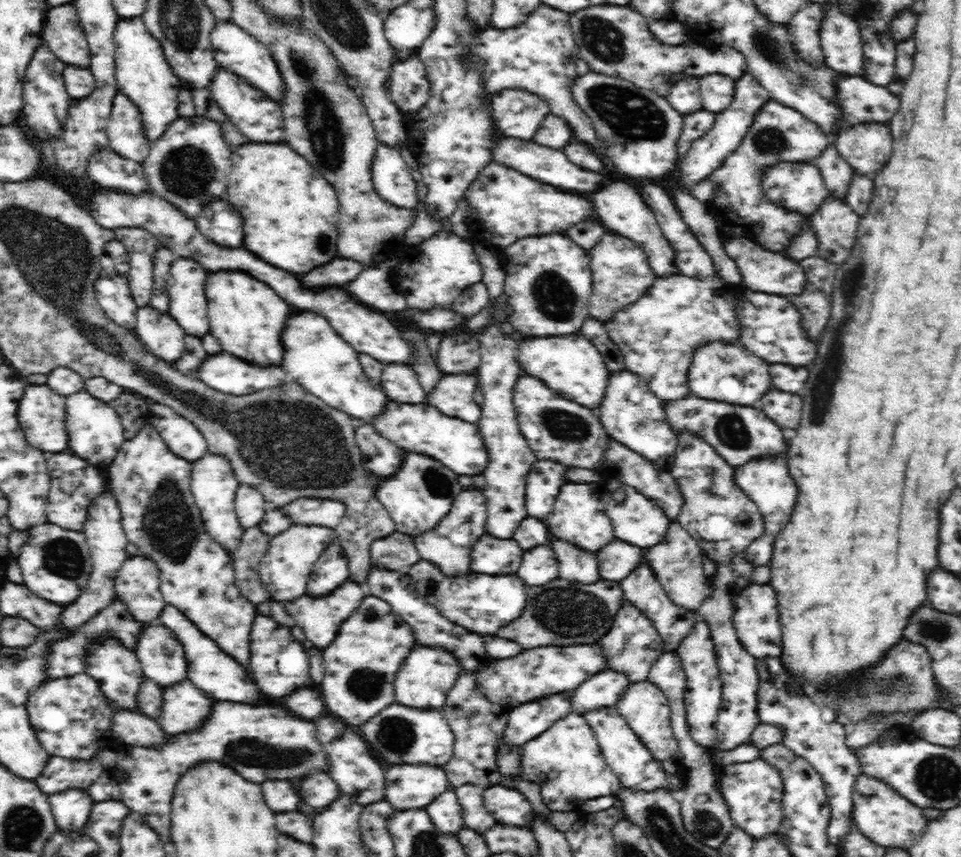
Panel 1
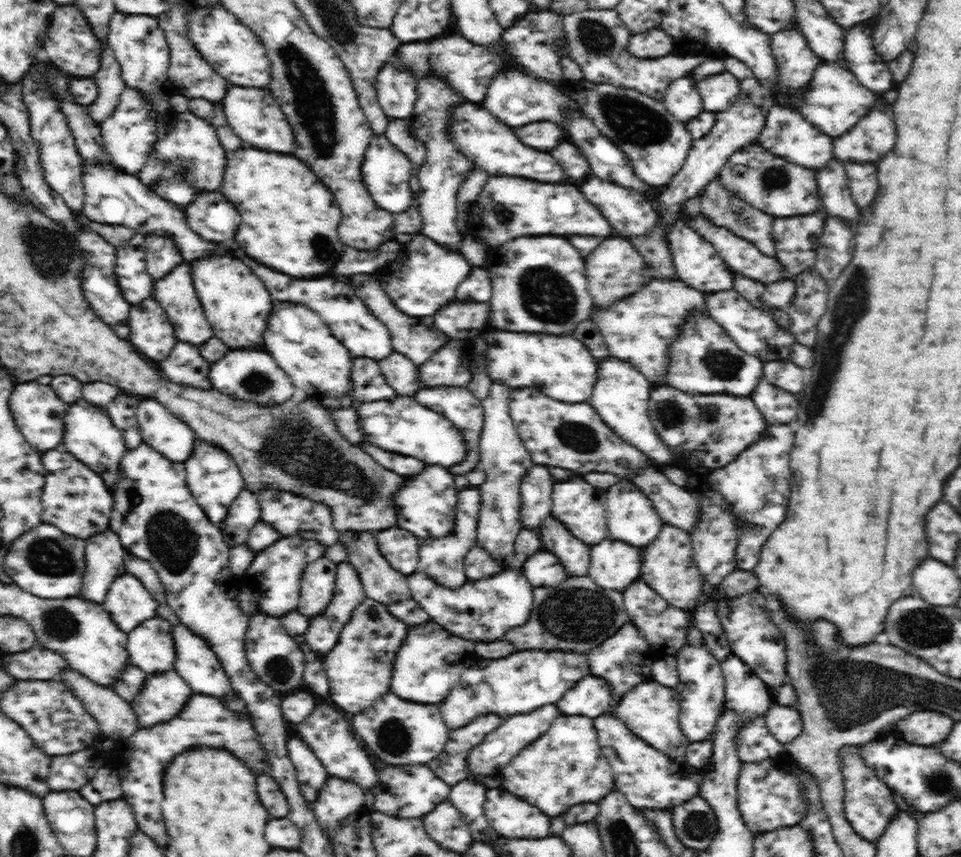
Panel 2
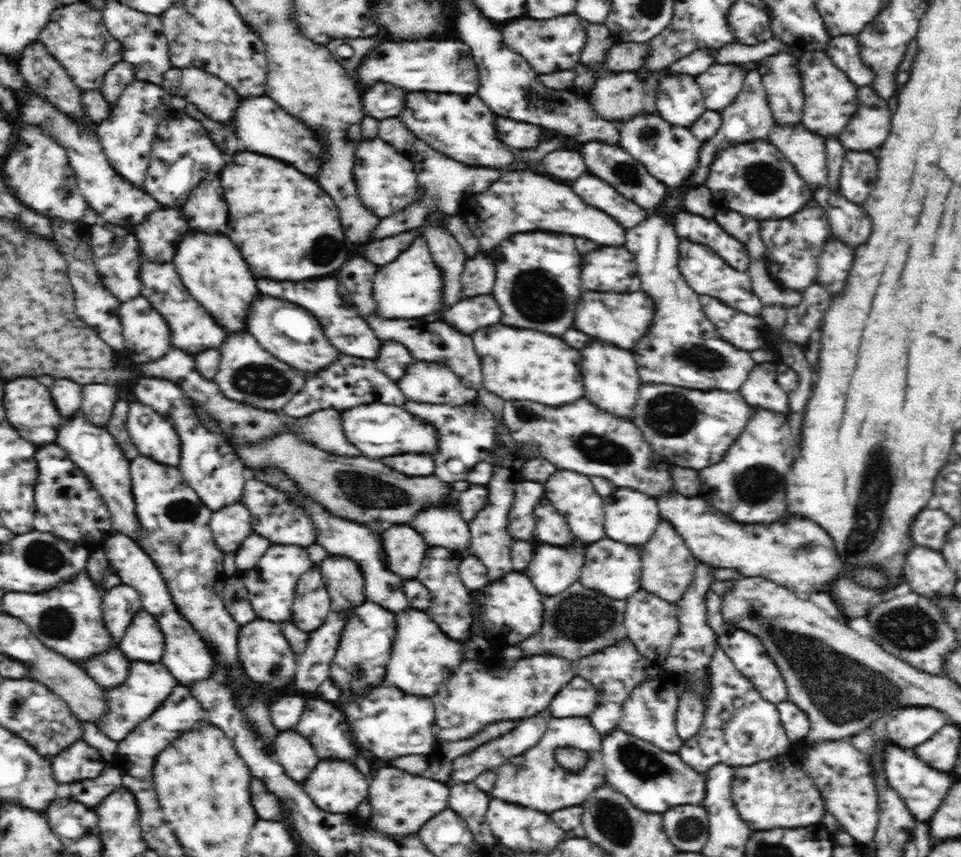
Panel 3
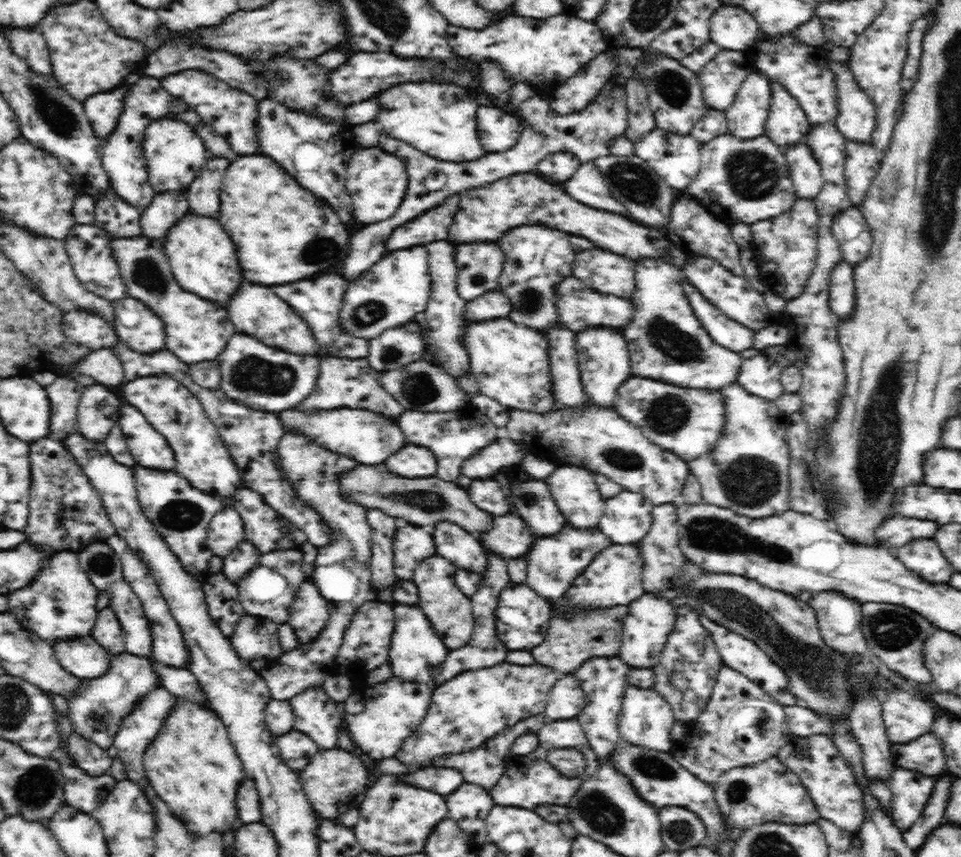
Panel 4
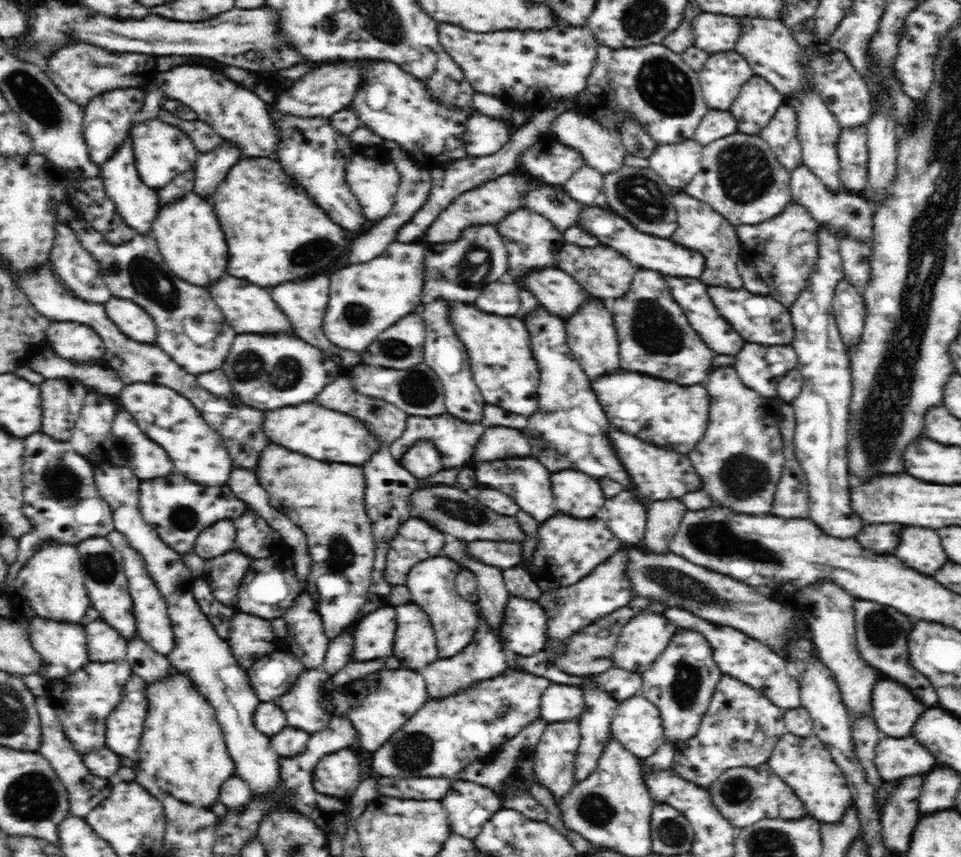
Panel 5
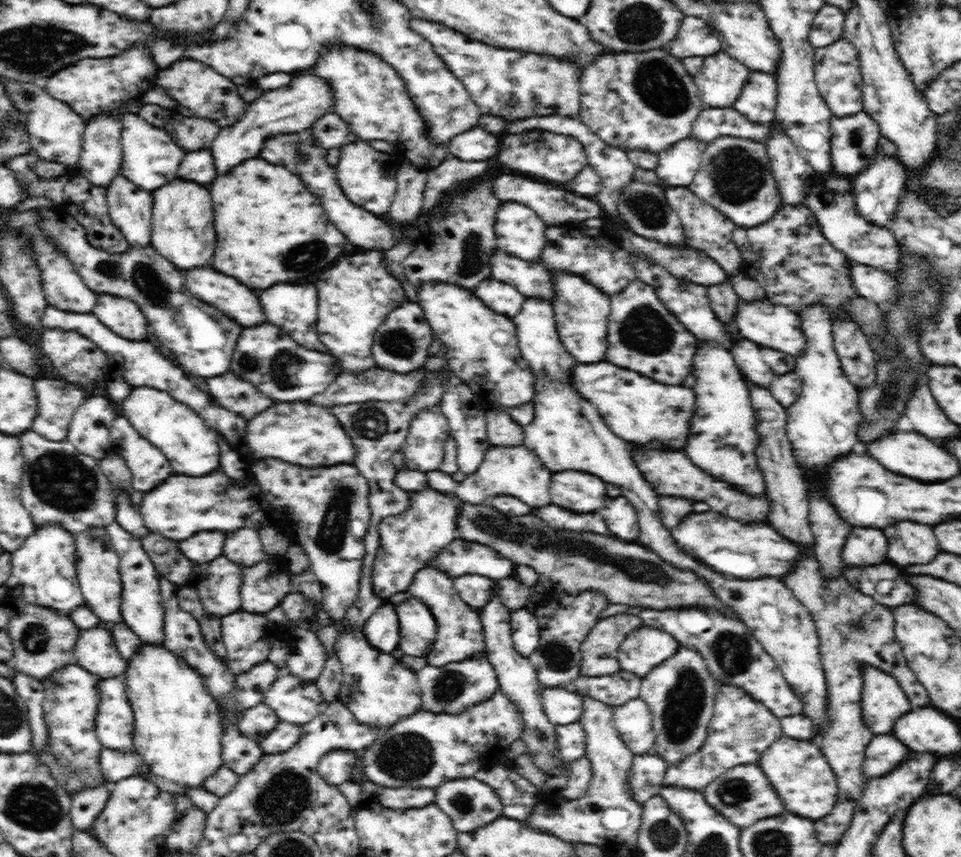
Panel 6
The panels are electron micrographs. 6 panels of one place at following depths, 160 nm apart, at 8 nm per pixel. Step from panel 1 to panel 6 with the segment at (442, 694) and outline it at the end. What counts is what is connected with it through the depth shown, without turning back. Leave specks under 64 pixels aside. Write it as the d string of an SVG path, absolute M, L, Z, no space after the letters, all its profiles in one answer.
M411 596L396 605L400 618L400 649L408 656L426 656L436 638L436 620L426 604Z

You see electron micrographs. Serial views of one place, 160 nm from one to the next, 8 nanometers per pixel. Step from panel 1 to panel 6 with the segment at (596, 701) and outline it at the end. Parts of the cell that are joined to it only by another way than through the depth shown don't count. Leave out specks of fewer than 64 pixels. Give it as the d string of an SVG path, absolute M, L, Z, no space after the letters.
M564 687L545 688L542 700L543 712L555 725L578 723L584 709L581 694Z

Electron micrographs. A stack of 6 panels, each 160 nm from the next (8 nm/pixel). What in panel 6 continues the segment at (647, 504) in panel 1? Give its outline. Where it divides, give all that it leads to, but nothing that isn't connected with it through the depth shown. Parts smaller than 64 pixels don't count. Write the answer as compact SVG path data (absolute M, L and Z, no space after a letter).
M624 496L610 498L600 512L613 536L618 536L622 540L638 538L638 516L634 506Z

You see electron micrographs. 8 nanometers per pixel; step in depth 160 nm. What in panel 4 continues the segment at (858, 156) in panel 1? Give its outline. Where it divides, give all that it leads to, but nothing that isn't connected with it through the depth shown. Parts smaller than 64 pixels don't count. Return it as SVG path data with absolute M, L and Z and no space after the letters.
M829 58L828 67L836 75L837 102L840 103L836 118L836 127L839 133L855 144L870 144L873 131L876 129L877 109L872 99L865 90L857 83L848 63L834 62Z

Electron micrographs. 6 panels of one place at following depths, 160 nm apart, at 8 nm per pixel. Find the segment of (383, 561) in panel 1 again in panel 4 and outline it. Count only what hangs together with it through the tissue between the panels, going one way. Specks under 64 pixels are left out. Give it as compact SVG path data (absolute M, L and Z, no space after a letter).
M403 523L395 531L393 553L396 578L410 581L421 562L436 555L432 530Z

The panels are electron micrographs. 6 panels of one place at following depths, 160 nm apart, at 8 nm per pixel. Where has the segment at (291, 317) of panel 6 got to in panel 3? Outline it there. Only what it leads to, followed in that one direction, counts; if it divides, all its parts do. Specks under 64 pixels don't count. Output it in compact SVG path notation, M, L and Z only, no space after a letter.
M328 278L328 280L316 280L316 282L276 282L276 280L258 280L258 290L268 296L284 298L288 302L294 302L306 310L310 310L318 322L324 328L326 338L338 350L340 355L373 359L381 352L382 340L378 339L373 329L363 316L358 316L357 306L352 302L346 286L341 280Z

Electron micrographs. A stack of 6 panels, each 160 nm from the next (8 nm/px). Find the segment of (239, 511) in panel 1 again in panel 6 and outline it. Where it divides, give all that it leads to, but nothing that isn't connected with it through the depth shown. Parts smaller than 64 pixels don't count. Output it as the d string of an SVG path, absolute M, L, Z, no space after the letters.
M202 532L180 542L180 551L194 562L210 562L222 555L226 534L222 532Z

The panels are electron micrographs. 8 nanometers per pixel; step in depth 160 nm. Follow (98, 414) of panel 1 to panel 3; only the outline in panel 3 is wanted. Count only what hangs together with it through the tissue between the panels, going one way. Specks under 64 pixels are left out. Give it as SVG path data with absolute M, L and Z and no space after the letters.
M84 414L75 415L74 420L66 422L58 430L56 444L64 448L68 458L84 471L89 481L93 483L93 487L101 495L102 501L110 511L110 518L113 519L115 534L126 535L134 541L139 538L141 531L139 518L134 516L135 502L131 494L130 461L122 454L121 447L116 444L117 439L112 438L108 430L96 428L88 420Z

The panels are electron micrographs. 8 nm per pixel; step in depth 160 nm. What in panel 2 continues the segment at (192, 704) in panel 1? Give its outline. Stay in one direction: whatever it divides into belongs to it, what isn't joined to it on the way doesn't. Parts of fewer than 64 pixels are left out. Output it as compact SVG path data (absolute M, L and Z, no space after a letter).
M170 670L166 673L147 674L140 691L129 703L141 728L151 727L174 718L188 700L188 694L193 692L186 681L174 670Z

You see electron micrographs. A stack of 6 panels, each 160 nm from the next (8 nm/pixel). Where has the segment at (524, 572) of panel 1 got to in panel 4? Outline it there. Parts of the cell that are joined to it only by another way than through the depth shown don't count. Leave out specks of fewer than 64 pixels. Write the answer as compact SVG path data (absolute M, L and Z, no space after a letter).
M566 522L564 528L549 537L537 537L530 550L524 556L527 564L526 584L538 593L538 596L547 599L550 604L555 599L564 596L571 584L579 574L594 560L595 555L604 548L612 546L613 542L598 528L594 530L574 530L574 527Z

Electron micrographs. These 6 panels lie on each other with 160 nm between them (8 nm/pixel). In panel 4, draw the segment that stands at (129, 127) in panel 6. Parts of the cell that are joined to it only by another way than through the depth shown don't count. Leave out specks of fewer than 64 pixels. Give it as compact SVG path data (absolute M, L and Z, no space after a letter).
M165 118L153 121L145 131L143 154L152 189L164 193L168 190L186 190L206 160L210 160L205 143L194 128L186 122Z

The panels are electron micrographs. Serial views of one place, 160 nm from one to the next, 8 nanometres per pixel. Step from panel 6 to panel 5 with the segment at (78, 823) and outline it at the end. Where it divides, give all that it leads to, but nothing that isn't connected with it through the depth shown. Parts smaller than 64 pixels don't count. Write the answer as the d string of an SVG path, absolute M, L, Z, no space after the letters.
M36 696L38 719L41 722L41 747L40 753L56 771L58 778L67 788L69 794L69 814L78 818L86 819L87 814L96 808L111 792L111 781L106 777L94 776L90 769L83 763L83 756L75 751L70 740L64 735L62 725L54 715L54 709L49 705L46 698Z

